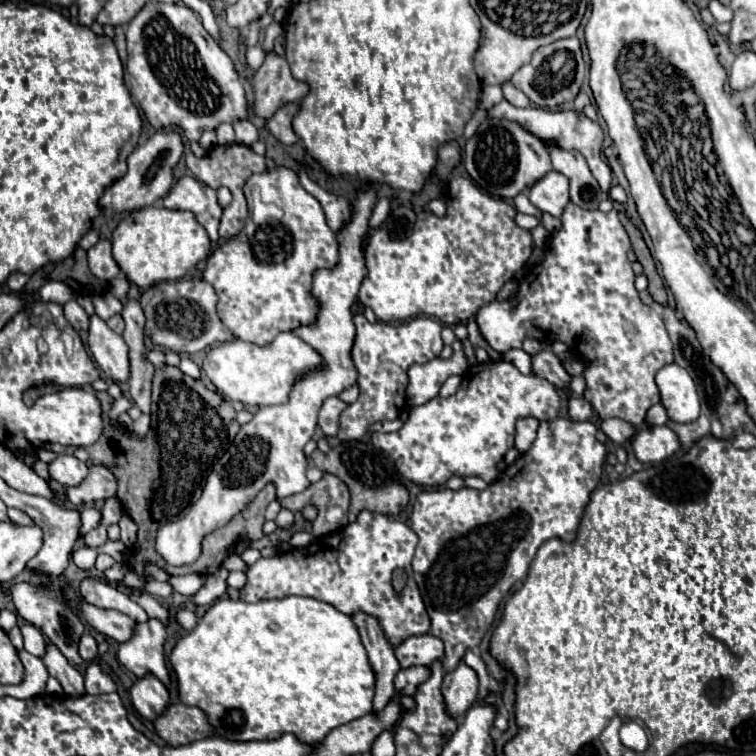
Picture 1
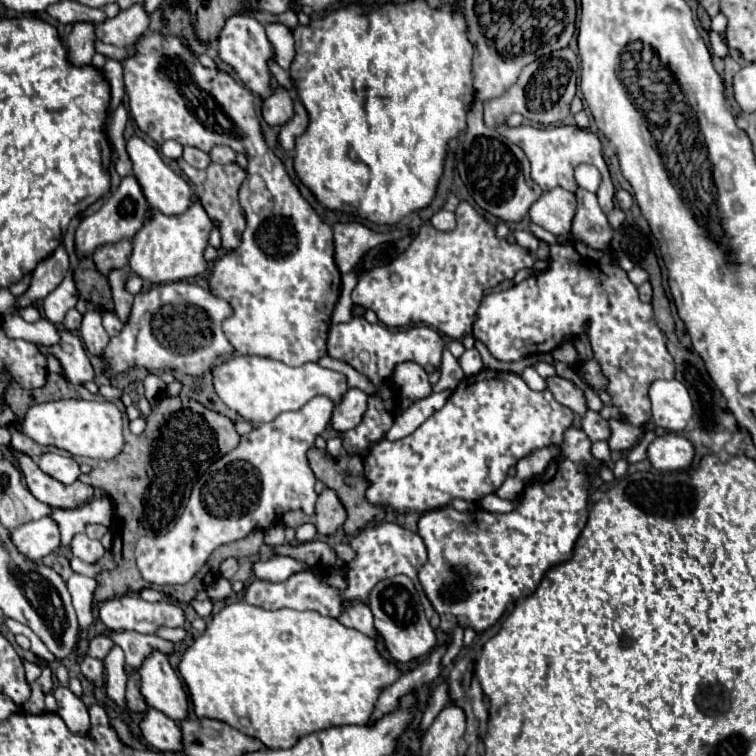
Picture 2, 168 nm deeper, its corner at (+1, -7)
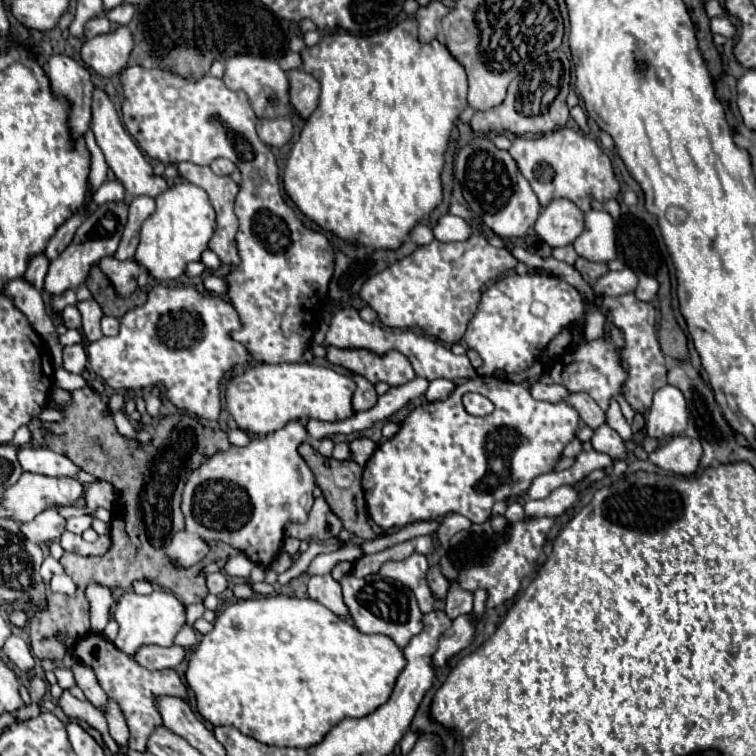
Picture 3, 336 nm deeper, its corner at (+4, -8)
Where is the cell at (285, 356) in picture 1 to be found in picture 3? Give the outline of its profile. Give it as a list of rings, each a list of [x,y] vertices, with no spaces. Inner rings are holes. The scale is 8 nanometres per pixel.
[[[279,363],[279,365],[253,365],[227,381],[225,397],[229,413],[243,431],[265,435],[281,429],[291,419],[321,419],[341,421],[353,415],[351,395],[355,383],[333,371],[331,367],[311,363]]]

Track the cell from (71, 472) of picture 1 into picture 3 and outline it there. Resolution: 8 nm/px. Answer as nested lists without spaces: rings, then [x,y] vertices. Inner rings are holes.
[[[33,445],[23,447],[17,453],[17,457],[23,471],[29,473],[41,473],[47,477],[75,477],[79,471],[79,467],[73,461],[69,461],[65,455]]]

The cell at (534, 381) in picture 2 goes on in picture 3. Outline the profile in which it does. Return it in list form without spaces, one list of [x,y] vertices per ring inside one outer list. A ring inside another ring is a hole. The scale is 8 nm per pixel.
[[[533,381],[531,387],[529,387],[529,393],[535,397],[535,399],[541,399],[541,401],[563,401],[563,397],[569,393],[565,387],[561,385],[545,385],[541,381]]]

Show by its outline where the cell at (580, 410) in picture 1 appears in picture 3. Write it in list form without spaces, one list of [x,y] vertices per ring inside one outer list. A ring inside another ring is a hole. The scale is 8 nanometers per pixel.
[[[605,423],[593,431],[591,445],[595,451],[609,453],[613,459],[623,459],[625,455],[625,445],[621,443],[621,437]]]

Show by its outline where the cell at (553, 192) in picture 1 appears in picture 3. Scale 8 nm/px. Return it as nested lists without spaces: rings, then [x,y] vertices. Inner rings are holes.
[[[553,199],[537,217],[535,231],[551,247],[573,243],[583,231],[583,213],[569,199]]]

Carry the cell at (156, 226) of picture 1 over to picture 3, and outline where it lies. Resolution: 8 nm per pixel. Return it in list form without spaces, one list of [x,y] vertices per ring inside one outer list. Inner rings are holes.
[[[181,181],[157,195],[155,203],[155,213],[147,217],[141,227],[141,241],[133,259],[157,281],[179,279],[185,275],[187,265],[191,261],[199,261],[203,249],[207,249],[215,229],[215,211],[207,199],[207,193],[187,181]]]

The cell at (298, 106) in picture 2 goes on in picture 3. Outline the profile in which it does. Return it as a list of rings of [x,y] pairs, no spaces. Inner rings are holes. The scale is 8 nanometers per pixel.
[[[293,69],[287,73],[289,77],[289,101],[295,107],[297,115],[307,121],[307,117],[317,109],[319,101],[319,83],[313,75]]]

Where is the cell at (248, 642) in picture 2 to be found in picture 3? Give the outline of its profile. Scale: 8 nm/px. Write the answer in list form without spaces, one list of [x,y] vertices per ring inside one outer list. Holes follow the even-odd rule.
[[[259,597],[225,607],[213,631],[193,651],[185,679],[197,699],[197,711],[213,725],[237,727],[265,745],[307,749],[345,717],[365,717],[387,703],[395,679],[405,667],[403,651],[387,635],[365,635],[309,597]]]

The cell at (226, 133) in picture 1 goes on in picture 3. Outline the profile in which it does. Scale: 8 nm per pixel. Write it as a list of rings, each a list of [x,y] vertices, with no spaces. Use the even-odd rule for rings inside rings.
[[[215,159],[215,161],[211,163],[211,169],[213,169],[217,175],[229,175],[229,173],[235,169],[235,165],[233,165],[229,159]]]

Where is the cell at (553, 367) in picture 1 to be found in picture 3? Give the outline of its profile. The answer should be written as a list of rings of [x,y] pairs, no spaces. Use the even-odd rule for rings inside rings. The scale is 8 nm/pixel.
[[[569,393],[569,397],[565,397],[565,403],[571,405],[573,409],[577,409],[579,417],[591,429],[595,429],[595,427],[599,427],[599,425],[605,423],[603,409],[599,409],[599,405],[587,393]]]

